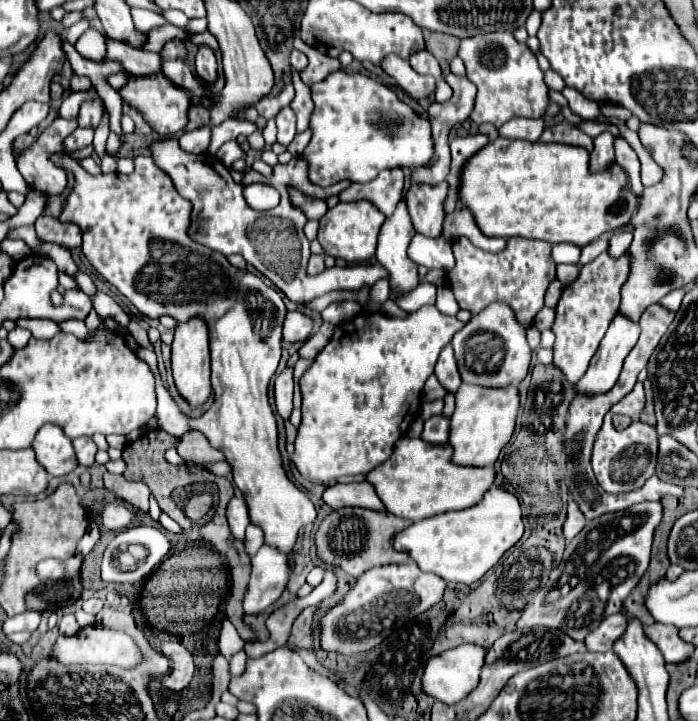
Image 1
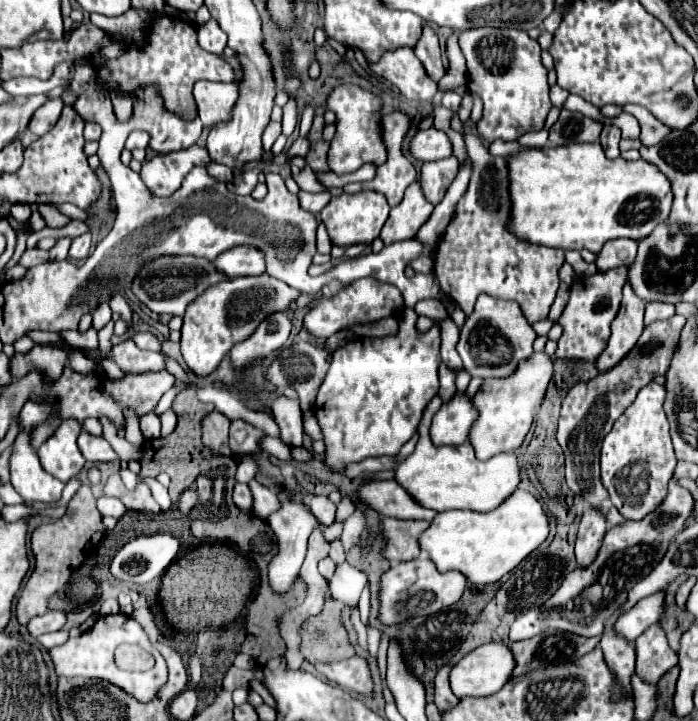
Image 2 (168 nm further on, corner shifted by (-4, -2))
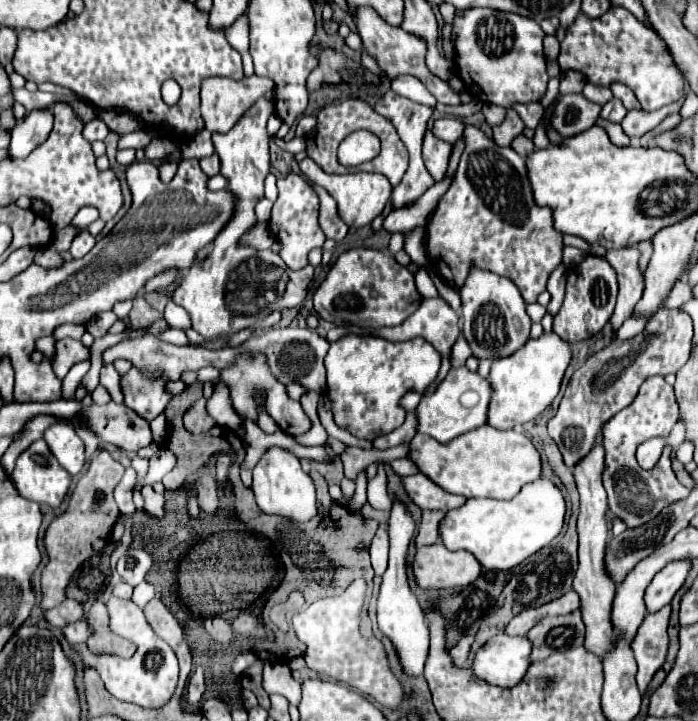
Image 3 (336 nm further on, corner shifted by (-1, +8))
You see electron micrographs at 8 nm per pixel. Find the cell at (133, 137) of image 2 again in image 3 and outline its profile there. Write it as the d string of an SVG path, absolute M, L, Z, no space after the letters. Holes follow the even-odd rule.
M138 130L138 132L132 132L132 134L122 136L122 138L120 138L120 142L118 142L118 148L120 148L120 150L124 150L124 148L144 150L148 144L150 144L150 136L148 136L148 134L144 134L142 130Z

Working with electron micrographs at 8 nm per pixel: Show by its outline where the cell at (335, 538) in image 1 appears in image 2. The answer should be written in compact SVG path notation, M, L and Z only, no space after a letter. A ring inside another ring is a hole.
M381 518L383 536L383 558L387 562L407 562L419 558L419 534L429 526L425 520L397 520L397 518Z

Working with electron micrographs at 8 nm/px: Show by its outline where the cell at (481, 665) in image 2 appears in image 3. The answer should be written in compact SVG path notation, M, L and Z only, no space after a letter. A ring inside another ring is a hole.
M498 634L476 652L472 670L494 686L512 688L522 680L532 662L530 648L532 644L526 636Z

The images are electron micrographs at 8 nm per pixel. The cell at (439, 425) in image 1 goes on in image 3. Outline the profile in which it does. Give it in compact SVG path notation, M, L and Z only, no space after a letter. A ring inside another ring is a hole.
M466 366L450 368L448 376L436 386L432 394L424 394L418 408L418 432L428 434L438 442L450 442L460 434L466 434L482 424L486 424L486 408L490 404L492 388L486 378L470 372Z

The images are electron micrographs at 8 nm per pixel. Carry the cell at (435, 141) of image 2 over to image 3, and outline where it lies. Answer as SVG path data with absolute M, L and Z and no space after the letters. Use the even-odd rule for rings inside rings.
M444 116L444 118L438 118L438 120L436 120L436 124L434 124L434 134L436 134L438 138L454 144L454 142L462 136L464 128L466 128L464 120L454 118L454 116Z

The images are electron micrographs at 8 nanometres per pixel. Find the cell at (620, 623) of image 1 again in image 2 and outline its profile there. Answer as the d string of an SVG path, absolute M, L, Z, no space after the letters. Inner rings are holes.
M657 592L649 598L643 598L641 602L637 602L637 606L633 606L631 610L627 610L625 614L621 614L617 618L615 634L635 640L639 634L643 634L645 628L659 622L659 618L663 614L663 600L665 600L665 594Z

